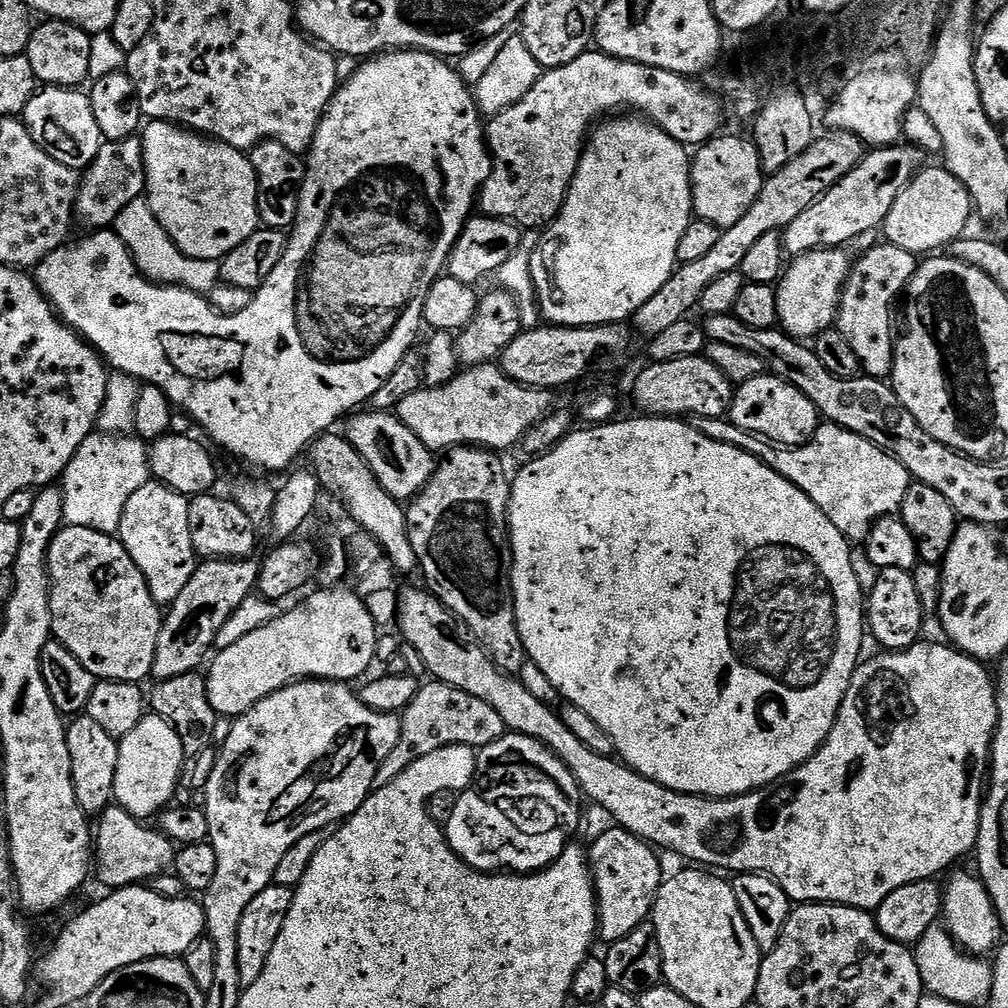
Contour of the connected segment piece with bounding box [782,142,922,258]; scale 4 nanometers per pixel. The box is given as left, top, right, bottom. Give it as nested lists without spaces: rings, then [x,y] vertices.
[[[897,142],[891,146],[876,146],[871,149],[837,184],[830,186],[794,222],[783,229],[784,250],[795,258],[820,248],[841,248],[851,245],[858,234],[880,228],[886,214],[898,194],[921,171],[922,153],[919,148]]]

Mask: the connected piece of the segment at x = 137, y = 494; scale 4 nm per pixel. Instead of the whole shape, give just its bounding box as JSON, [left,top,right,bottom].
[118,482,198,606]

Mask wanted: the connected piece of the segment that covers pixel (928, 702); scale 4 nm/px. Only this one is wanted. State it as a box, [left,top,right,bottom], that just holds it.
[395,588,998,910]

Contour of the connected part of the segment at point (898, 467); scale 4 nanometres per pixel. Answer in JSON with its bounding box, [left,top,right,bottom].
[702,418,910,542]

